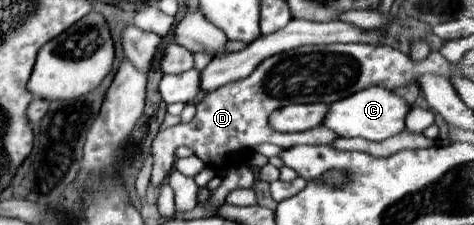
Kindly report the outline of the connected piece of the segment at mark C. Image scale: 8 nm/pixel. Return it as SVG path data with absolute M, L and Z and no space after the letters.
M371 86L361 92L355 92L343 100L337 100L335 104L329 104L329 112L323 120L323 126L333 130L341 138L365 138L365 140L385 140L405 128L405 116L409 112L409 106L399 98L395 92Z

